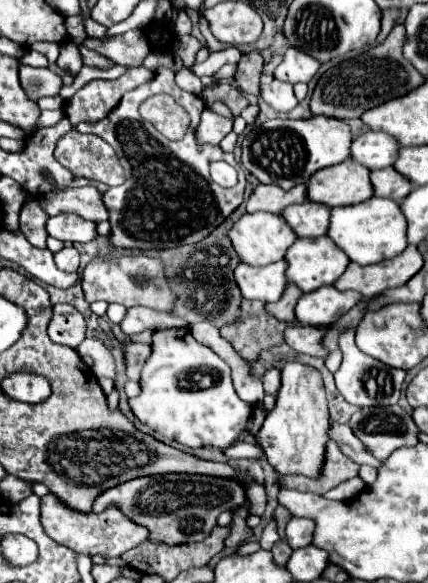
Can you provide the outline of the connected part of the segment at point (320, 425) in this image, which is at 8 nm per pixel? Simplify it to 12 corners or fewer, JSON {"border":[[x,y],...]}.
{"border":[[281,369],[255,435],[281,475],[317,477],[329,411],[321,373]]}

